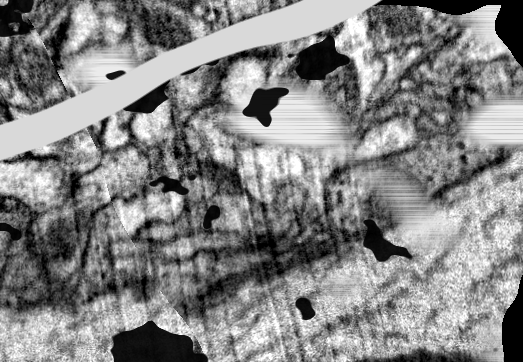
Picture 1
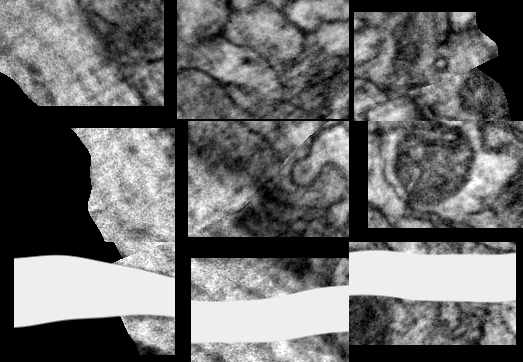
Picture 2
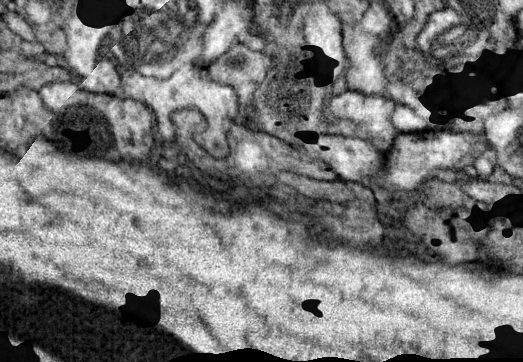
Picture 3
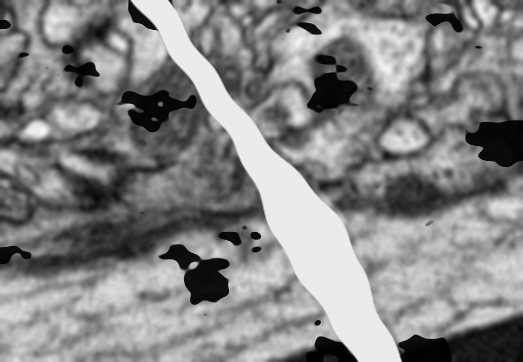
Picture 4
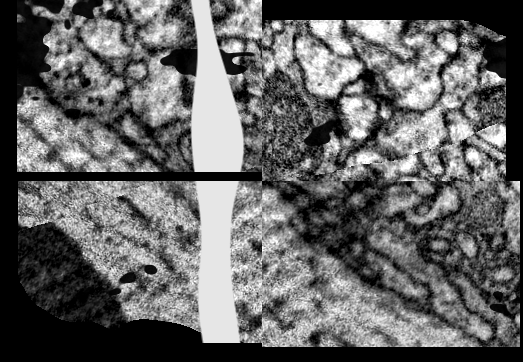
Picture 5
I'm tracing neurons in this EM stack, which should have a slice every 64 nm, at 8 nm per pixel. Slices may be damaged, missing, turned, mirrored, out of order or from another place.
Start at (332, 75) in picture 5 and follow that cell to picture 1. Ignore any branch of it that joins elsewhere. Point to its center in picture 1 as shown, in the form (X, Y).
(152, 127)

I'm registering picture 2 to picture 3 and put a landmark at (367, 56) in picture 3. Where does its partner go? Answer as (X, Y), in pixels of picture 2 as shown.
(322, 3)

